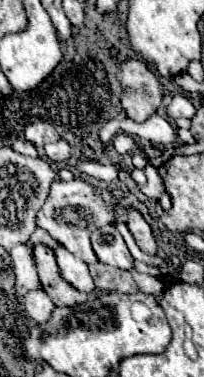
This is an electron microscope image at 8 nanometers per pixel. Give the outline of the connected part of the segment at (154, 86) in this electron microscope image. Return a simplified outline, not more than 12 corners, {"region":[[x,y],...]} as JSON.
{"region":[[144,61],[118,73],[122,107],[146,121],[162,105],[162,83]]}

